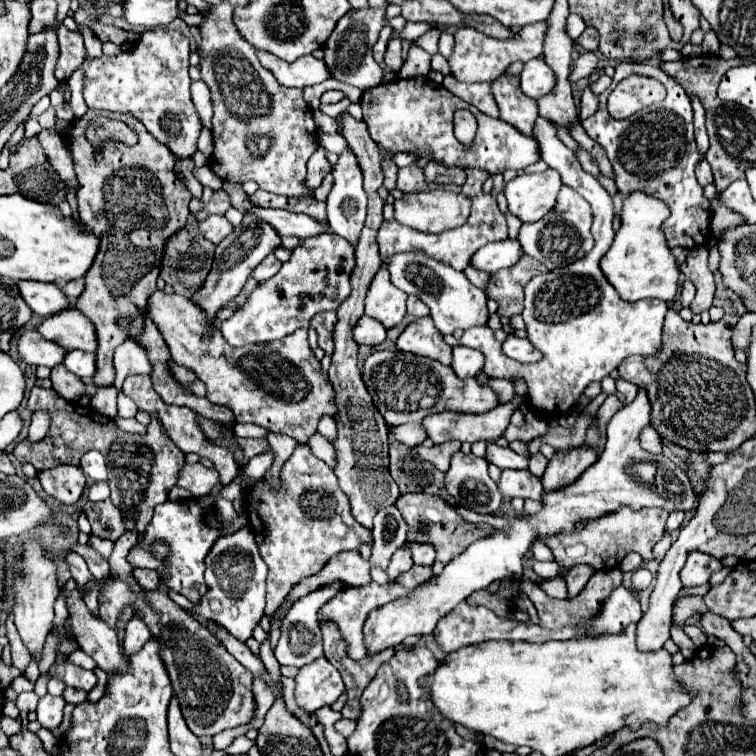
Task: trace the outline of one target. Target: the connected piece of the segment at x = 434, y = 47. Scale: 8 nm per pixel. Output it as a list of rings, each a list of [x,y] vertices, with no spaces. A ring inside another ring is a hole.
[[[430,29],[430,31],[426,31],[420,39],[416,39],[414,43],[416,43],[418,47],[422,47],[424,51],[428,51],[430,55],[434,55],[434,53],[438,53],[438,37],[440,37],[440,33],[442,33],[442,31],[438,31],[438,29]]]

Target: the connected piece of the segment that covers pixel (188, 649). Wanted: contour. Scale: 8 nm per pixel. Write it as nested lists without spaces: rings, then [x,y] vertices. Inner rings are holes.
[[[110,577],[106,587],[102,589],[100,595],[100,617],[116,629],[118,615],[124,605],[134,603],[136,615],[140,615],[146,625],[150,627],[152,635],[160,641],[160,651],[170,647],[170,679],[174,687],[174,695],[180,701],[182,715],[188,723],[188,729],[196,737],[214,737],[216,733],[246,725],[252,721],[256,713],[256,701],[252,693],[252,679],[254,675],[236,663],[236,659],[226,651],[226,647],[196,619],[192,619],[182,607],[178,607],[168,595],[168,587],[160,583],[158,591],[146,591],[146,599],[136,599],[136,595],[130,591],[130,587],[116,579]]]

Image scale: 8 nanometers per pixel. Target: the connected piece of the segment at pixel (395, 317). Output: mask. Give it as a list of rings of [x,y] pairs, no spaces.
[[[382,267],[366,295],[366,315],[378,319],[386,329],[398,325],[406,315],[406,293],[396,289],[388,271]]]

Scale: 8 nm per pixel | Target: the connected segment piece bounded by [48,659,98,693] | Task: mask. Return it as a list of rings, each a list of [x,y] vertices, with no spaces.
[[[66,659],[54,661],[54,665],[50,667],[48,675],[60,679],[62,683],[66,683],[66,685],[70,685],[70,687],[82,689],[82,691],[86,691],[86,693],[90,693],[90,691],[96,687],[96,683],[98,683],[94,671],[86,671],[86,669],[74,665],[74,663],[66,661]]]

